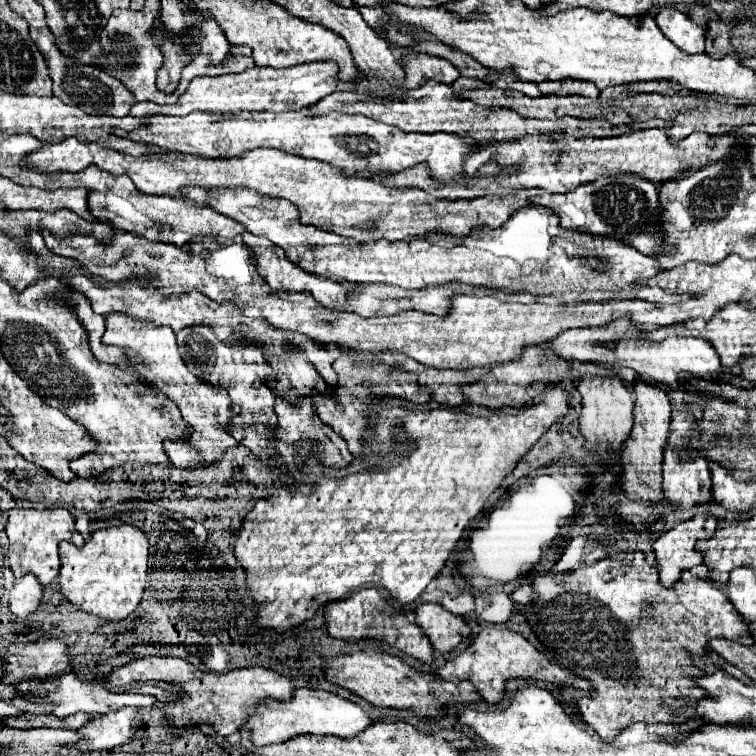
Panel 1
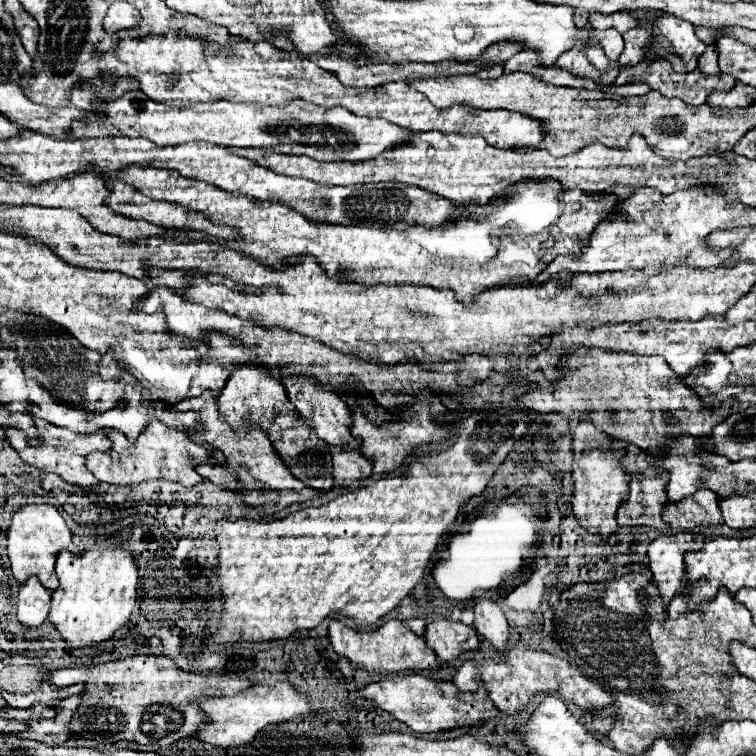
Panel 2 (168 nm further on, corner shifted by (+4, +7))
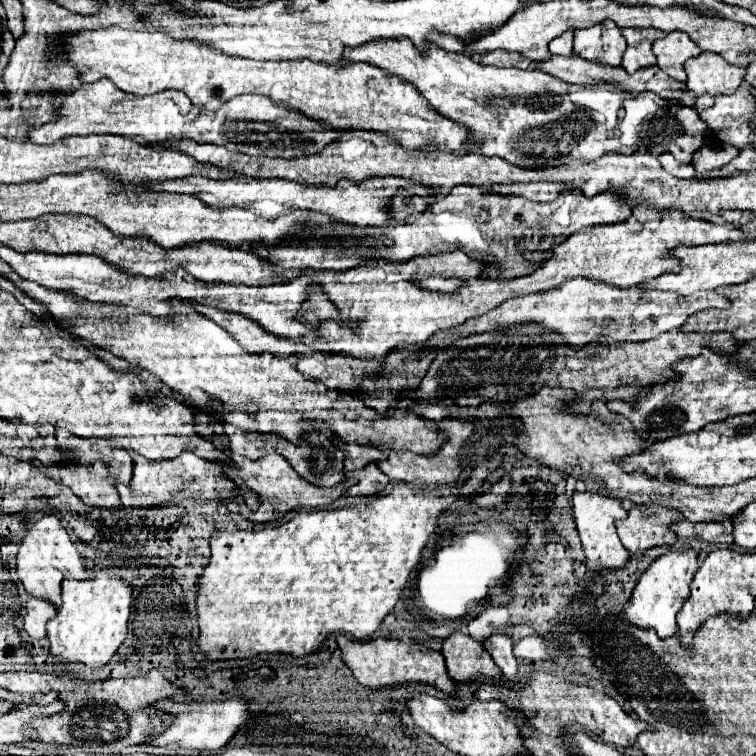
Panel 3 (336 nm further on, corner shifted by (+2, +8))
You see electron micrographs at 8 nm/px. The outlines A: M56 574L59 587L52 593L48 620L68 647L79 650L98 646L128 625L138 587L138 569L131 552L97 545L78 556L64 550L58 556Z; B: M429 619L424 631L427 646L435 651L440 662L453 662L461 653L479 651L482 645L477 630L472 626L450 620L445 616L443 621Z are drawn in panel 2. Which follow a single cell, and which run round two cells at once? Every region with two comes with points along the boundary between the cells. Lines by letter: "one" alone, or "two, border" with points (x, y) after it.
A: one
B: one

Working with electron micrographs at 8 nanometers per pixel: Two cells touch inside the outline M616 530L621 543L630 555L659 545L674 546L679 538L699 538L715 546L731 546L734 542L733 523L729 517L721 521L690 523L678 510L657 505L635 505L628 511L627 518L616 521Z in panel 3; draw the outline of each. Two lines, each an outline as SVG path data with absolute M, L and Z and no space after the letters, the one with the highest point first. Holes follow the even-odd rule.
M635 505L628 511L627 518L616 521L616 530L621 543L627 548L630 555L634 555L659 545L670 545L673 547L678 536L671 530L671 525L683 518L684 516L675 509L657 505Z
M684 517L672 523L671 530L679 538L699 538L715 546L731 546L734 542L733 523L729 517L721 521L690 523Z

